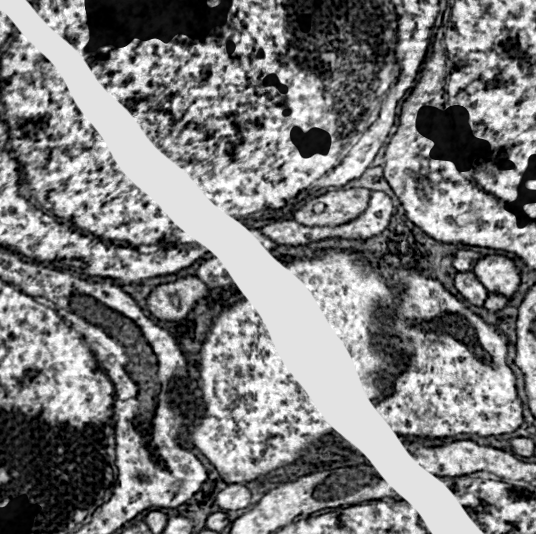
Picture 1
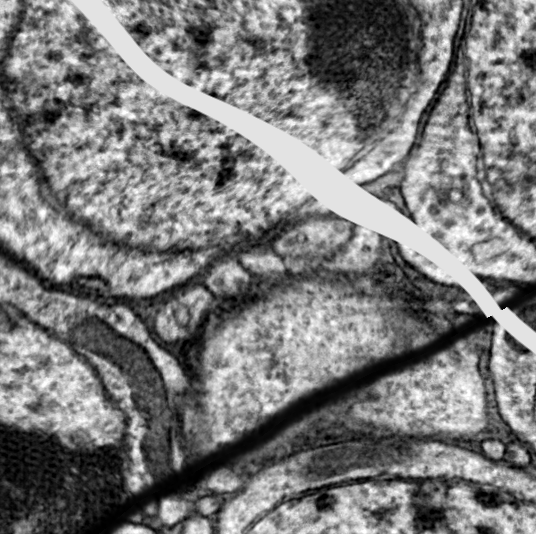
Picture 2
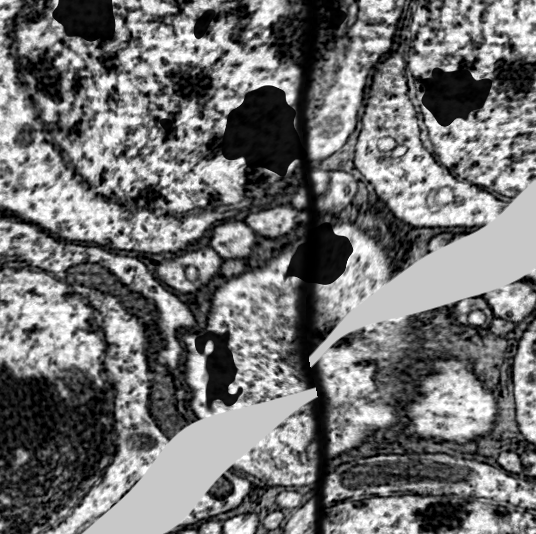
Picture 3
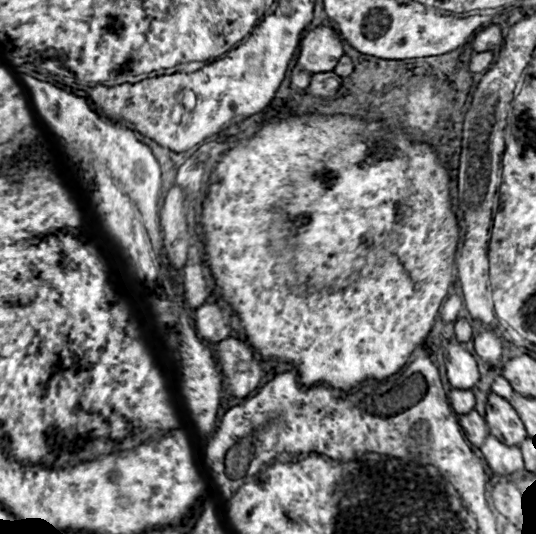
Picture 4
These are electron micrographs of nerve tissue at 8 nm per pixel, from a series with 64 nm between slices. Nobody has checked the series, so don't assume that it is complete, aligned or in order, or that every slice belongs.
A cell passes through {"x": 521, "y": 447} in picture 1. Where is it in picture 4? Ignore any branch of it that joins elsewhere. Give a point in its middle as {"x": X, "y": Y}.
{"x": 478, "y": 62}

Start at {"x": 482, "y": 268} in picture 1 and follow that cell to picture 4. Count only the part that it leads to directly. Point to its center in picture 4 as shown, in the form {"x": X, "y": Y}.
{"x": 322, "y": 48}

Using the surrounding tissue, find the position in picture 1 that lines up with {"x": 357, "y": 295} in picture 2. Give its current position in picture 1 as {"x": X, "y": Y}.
{"x": 368, "y": 251}

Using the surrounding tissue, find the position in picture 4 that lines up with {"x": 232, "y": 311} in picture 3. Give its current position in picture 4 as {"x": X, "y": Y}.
{"x": 280, "y": 334}

